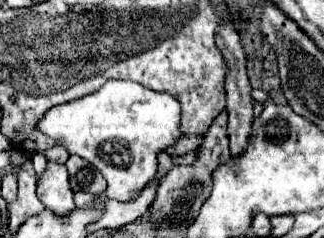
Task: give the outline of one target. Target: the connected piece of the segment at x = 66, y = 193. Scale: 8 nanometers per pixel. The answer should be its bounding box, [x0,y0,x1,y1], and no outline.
[37,161,75,215]

